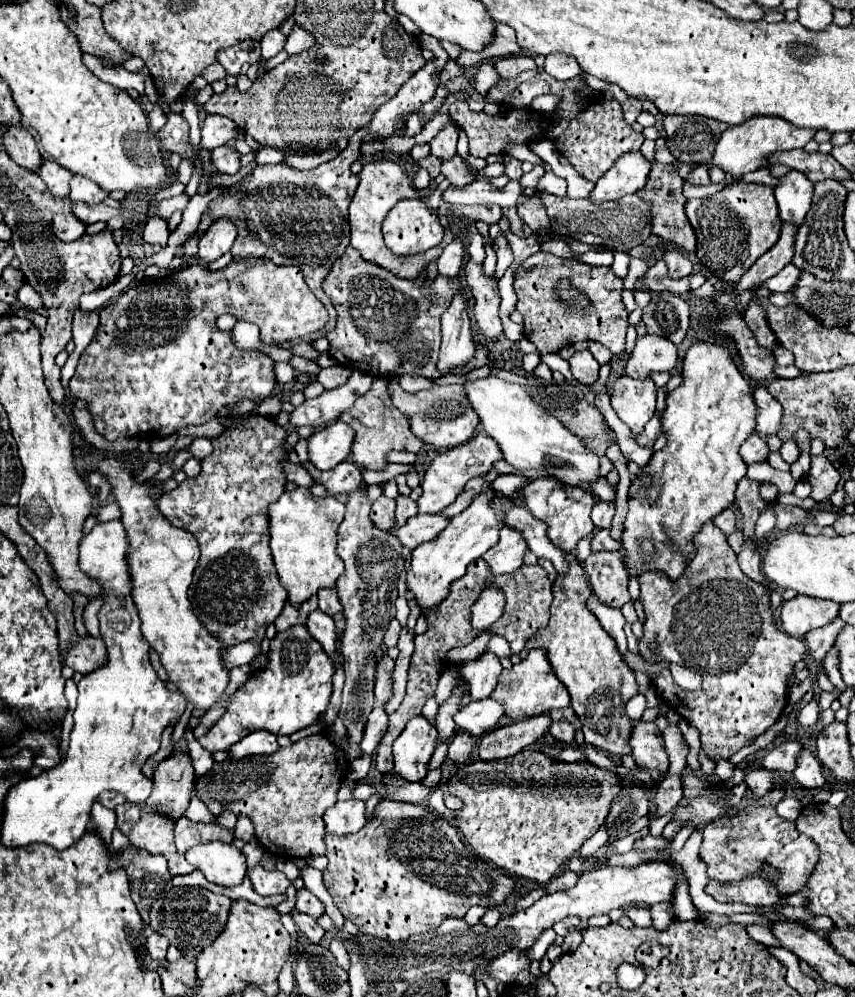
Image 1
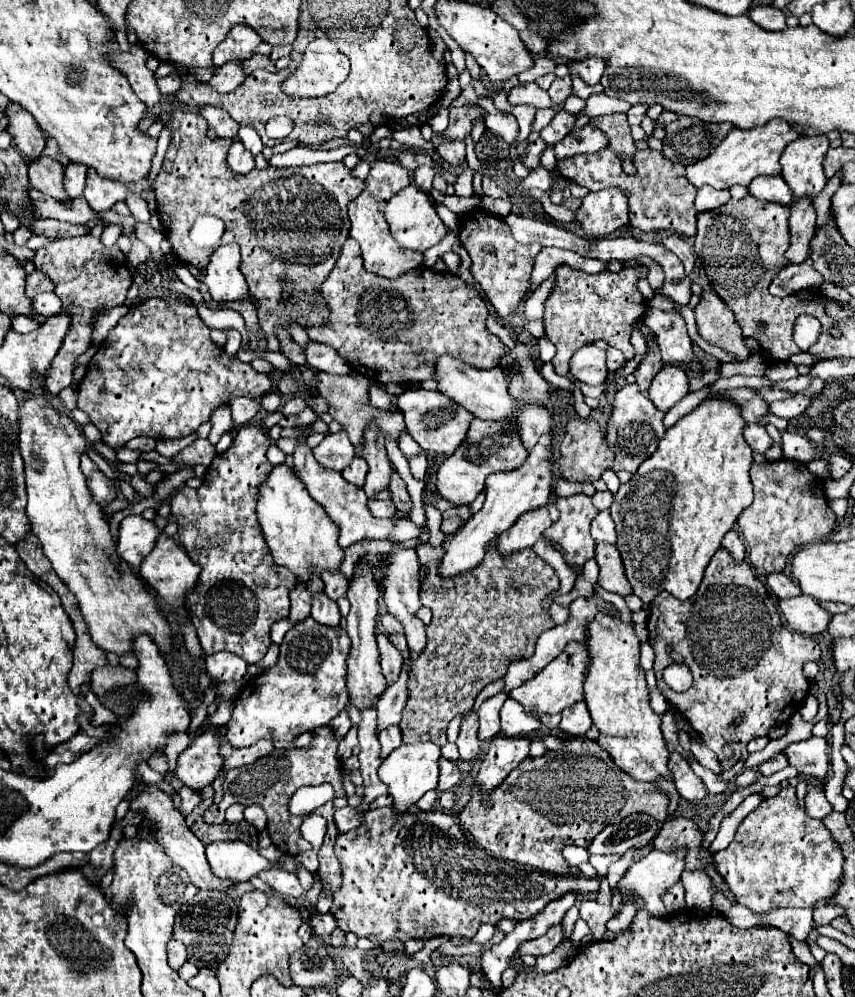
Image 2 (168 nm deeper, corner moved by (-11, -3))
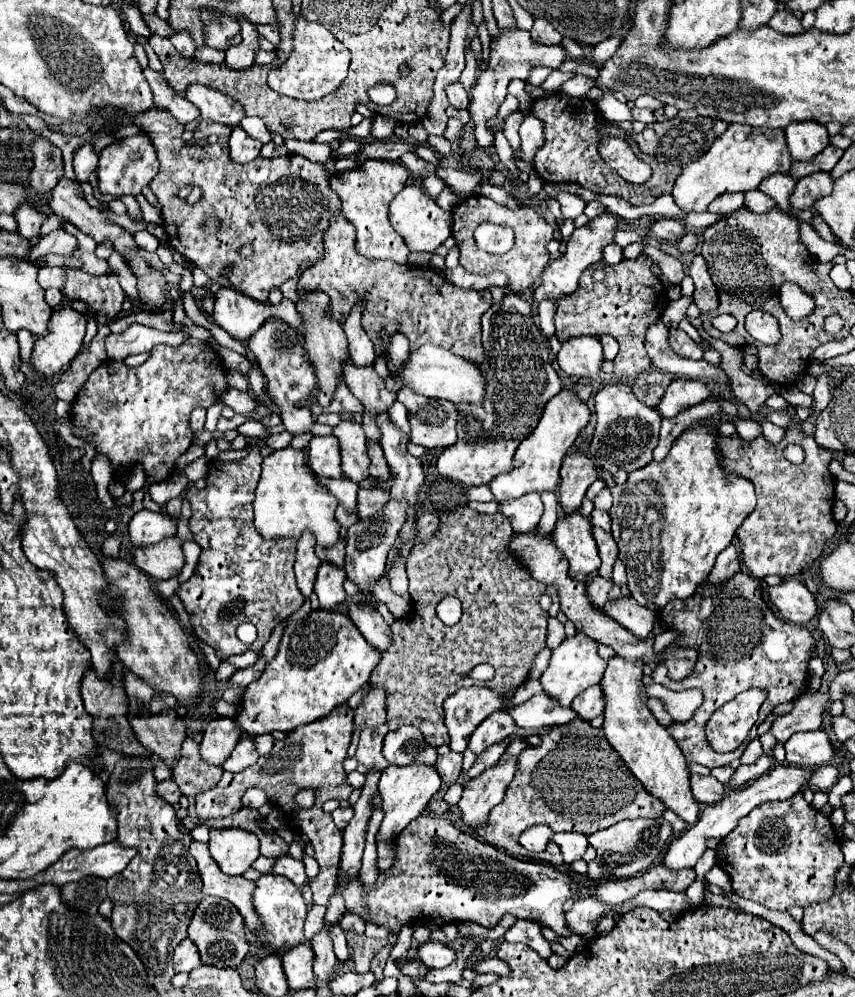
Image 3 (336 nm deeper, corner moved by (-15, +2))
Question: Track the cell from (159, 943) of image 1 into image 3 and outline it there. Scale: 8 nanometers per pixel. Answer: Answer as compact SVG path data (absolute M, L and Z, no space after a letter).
M188 937L178 943L172 961L174 961L174 971L176 973L180 973L180 971L190 973L192 969L196 969L196 967L202 965L200 955L198 955L198 949L196 949L196 945Z

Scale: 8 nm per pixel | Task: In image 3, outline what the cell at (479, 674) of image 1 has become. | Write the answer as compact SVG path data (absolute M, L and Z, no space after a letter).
M498 709L490 717L486 717L484 723L480 723L480 727L472 733L468 747L478 755L488 745L494 745L494 743L504 741L514 731L516 731L516 723L512 721L512 717L504 709Z

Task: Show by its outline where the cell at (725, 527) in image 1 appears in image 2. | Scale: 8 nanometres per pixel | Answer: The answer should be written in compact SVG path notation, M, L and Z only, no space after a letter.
M730 530L730 532L724 536L722 548L728 550L728 554L732 554L732 558L736 558L738 562L746 558L746 548L744 548L744 544L742 544L742 540L740 540L740 536L738 536L736 530Z

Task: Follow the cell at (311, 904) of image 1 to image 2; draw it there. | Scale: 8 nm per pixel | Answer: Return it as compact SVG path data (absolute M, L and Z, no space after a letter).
M314 912L310 916L310 926L312 926L314 936L318 936L326 946L330 946L330 934L336 930L336 920L332 918L332 914Z

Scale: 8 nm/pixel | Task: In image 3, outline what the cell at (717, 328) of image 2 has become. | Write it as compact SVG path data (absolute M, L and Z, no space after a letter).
M696 255L696 259L692 261L690 267L690 277L694 279L696 291L694 291L694 303L700 307L702 313L710 313L716 311L720 305L720 297L718 297L718 289L710 279L710 273L706 269L706 261L702 255Z

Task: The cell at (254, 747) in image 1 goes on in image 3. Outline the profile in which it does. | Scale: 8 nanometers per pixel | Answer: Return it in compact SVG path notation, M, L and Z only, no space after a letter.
M242 737L242 739L238 741L236 749L232 751L230 759L228 759L222 767L224 767L226 771L236 773L236 771L242 771L242 769L246 769L248 765L252 765L258 757L260 757L260 755L258 755L258 751L256 751L254 739L252 739L252 737Z

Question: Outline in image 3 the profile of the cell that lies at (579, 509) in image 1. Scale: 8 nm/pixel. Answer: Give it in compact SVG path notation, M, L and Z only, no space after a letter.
M580 511L562 515L552 531L552 543L570 563L568 575L576 581L600 567L600 557L596 553L596 541L592 539L592 519Z

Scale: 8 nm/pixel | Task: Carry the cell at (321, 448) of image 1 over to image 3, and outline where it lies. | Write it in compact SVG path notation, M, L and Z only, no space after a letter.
M334 435L312 437L308 445L308 455L310 455L310 467L318 475L342 477L340 447Z

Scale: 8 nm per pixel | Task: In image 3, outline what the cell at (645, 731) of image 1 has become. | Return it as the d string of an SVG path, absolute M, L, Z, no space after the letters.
M692 773L690 775L690 787L692 787L694 799L702 805L712 805L712 803L720 801L724 795L724 785L712 775L700 777L700 775Z

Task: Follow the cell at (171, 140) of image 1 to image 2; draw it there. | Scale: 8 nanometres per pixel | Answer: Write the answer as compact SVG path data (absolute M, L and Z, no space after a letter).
M174 110L174 112L172 112L172 118L170 118L168 122L164 122L164 126L170 128L170 132L172 132L172 140L170 140L170 146L168 146L168 152L166 152L166 158L164 158L164 164L162 164L162 170L160 170L158 176L156 176L156 190L154 190L154 194L156 194L156 204L158 204L158 214L160 214L160 220L162 220L162 226L164 226L164 234L166 234L166 238L168 238L170 244L172 244L172 252L174 252L174 256L176 256L180 262L184 262L184 264L194 264L194 266L200 268L200 270L208 264L208 260L210 260L214 248L208 250L208 252L198 252L198 246L192 244L188 232L190 232L190 226L192 226L192 222L194 222L196 216L200 216L200 214L214 214L214 216L222 218L224 224L226 224L226 232L224 232L224 236L222 236L222 240L220 240L218 246L224 246L224 244L228 244L228 242L234 242L234 244L240 246L240 254L242 254L240 270L242 270L242 274L244 274L244 278L246 278L246 282L248 282L250 296L256 298L256 302L258 302L260 328L262 328L266 334L276 336L276 328L279 326L288 330L291 321L296 322L304 329L323 327L328 324L330 308L328 308L328 305L324 302L322 296L320 296L318 292L318 284L322 284L324 278L328 278L330 270L336 266L336 258L338 258L340 246L342 246L342 242L348 238L348 232L350 232L348 202L350 202L352 198L356 198L356 194L360 194L360 190L364 190L364 180L356 180L356 178L350 174L350 170L348 170L342 162L312 164L312 166L296 166L296 168L274 168L274 166L268 166L266 170L256 170L256 168L254 168L254 170L248 172L248 174L238 176L238 174L234 174L234 172L230 170L230 166L226 164L226 152L228 152L228 142L226 142L226 138L210 140L210 138L206 136L206 122L204 122L204 118L202 118L198 112L194 112L194 110L188 110L188 112Z

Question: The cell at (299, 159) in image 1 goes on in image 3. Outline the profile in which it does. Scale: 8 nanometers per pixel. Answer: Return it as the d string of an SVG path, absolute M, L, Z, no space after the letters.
M460 81L448 85L446 93L448 93L448 99L450 99L450 105L452 105L452 107L456 107L456 109L468 109L470 97L468 97L468 93L464 91L464 87L462 87Z

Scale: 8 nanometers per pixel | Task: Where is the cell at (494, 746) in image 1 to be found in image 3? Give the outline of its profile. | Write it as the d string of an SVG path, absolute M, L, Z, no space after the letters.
M508 757L502 765L494 763L464 785L458 807L462 811L462 821L466 827L476 829L484 825L490 809L504 799L504 793L514 779L514 771L518 767L516 763L518 757Z

